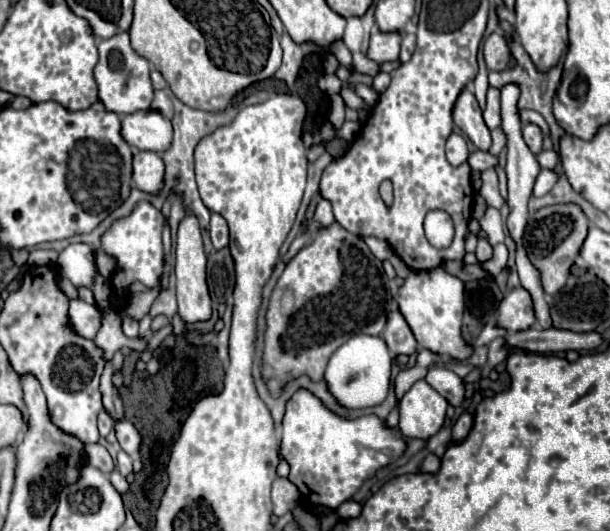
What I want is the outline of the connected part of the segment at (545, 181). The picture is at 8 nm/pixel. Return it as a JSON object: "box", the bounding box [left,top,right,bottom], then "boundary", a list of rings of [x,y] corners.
{"box":[533,169,555,197],"boundary":[[[541,169],[535,187],[533,187],[533,197],[543,197],[545,193],[551,191],[551,187],[555,185],[555,171],[553,169]]]}

